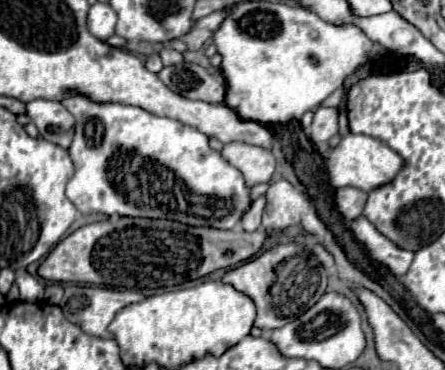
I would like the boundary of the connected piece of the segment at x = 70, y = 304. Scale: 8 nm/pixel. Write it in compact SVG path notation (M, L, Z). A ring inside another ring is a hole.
M67 286L65 294L59 302L63 314L67 320L75 322L83 332L97 336L97 338L111 338L111 332L107 330L111 318L115 318L115 314L131 304L131 302L141 302L145 296L139 294L137 290L107 290L101 286Z

